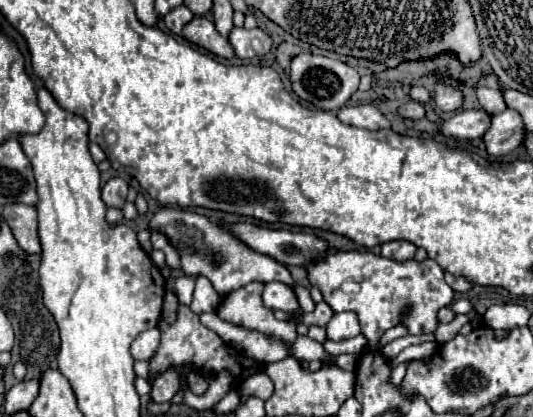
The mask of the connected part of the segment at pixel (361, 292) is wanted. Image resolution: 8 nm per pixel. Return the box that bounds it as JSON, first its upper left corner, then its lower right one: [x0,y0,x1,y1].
[305,249,455,343]

